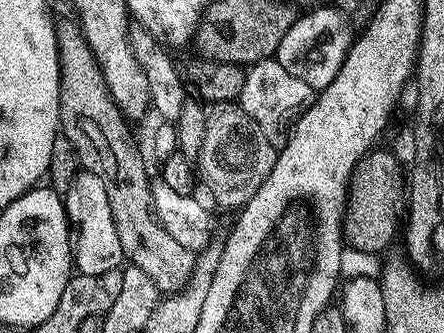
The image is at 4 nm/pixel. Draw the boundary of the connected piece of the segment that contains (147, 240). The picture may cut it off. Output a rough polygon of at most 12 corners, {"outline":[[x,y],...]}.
{"outline":[[74,17],[55,22],[59,129],[105,187],[124,259],[159,291],[196,255],[152,179]]}

